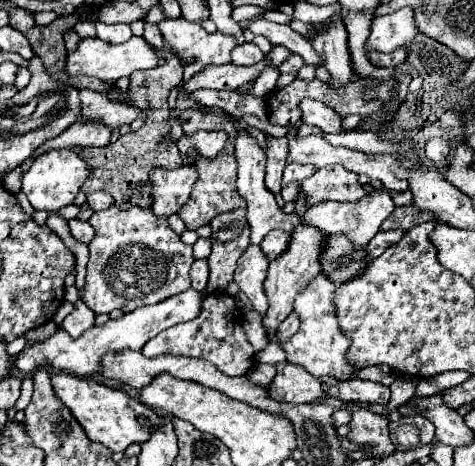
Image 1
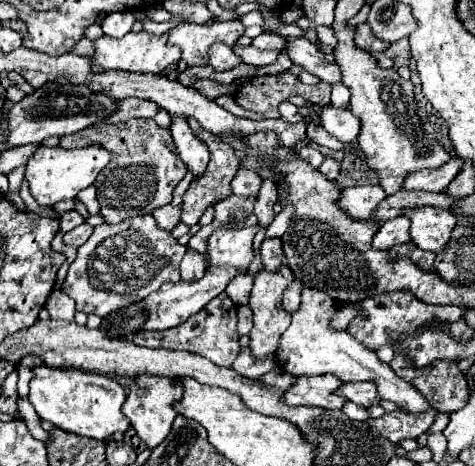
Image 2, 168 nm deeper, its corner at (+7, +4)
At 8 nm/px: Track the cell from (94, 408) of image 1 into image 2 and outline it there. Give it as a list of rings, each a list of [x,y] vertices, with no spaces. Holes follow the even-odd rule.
[[[44,364],[36,366],[28,400],[42,420],[48,420],[54,426],[78,436],[104,440],[118,432],[126,432],[132,426],[122,414],[126,390],[114,378],[108,378],[104,374],[92,374],[72,368],[48,368]]]

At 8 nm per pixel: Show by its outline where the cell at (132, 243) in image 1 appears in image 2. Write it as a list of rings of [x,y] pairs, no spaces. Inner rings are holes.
[[[150,214],[126,218],[118,224],[100,224],[94,226],[88,242],[78,248],[62,290],[78,302],[80,312],[104,318],[110,312],[128,308],[138,298],[146,298],[164,282],[180,282],[178,268],[186,250],[168,230],[160,230]]]

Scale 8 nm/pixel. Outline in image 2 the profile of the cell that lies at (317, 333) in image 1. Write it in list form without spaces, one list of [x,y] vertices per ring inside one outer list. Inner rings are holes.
[[[316,288],[302,290],[302,304],[300,310],[292,316],[292,324],[280,336],[276,358],[280,360],[278,366],[294,376],[316,376],[316,374],[334,374],[342,382],[358,382],[370,380],[378,386],[378,394],[382,400],[394,402],[406,414],[422,414],[434,410],[432,404],[406,380],[398,378],[394,370],[380,362],[376,352],[370,352],[366,346],[360,346],[346,330],[334,330],[330,326],[332,316],[336,314],[336,302],[324,292]]]

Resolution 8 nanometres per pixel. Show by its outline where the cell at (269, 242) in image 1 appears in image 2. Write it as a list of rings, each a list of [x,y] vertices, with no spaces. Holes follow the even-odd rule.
[[[266,238],[260,244],[260,256],[262,256],[262,264],[266,270],[276,270],[282,264],[282,242],[280,238]]]

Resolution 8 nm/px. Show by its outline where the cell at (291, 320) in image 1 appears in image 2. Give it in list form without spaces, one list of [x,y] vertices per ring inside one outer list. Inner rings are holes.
[[[296,280],[296,282],[288,288],[288,292],[284,292],[284,310],[286,310],[288,314],[294,314],[296,308],[300,306],[300,290],[302,290],[302,284]]]

